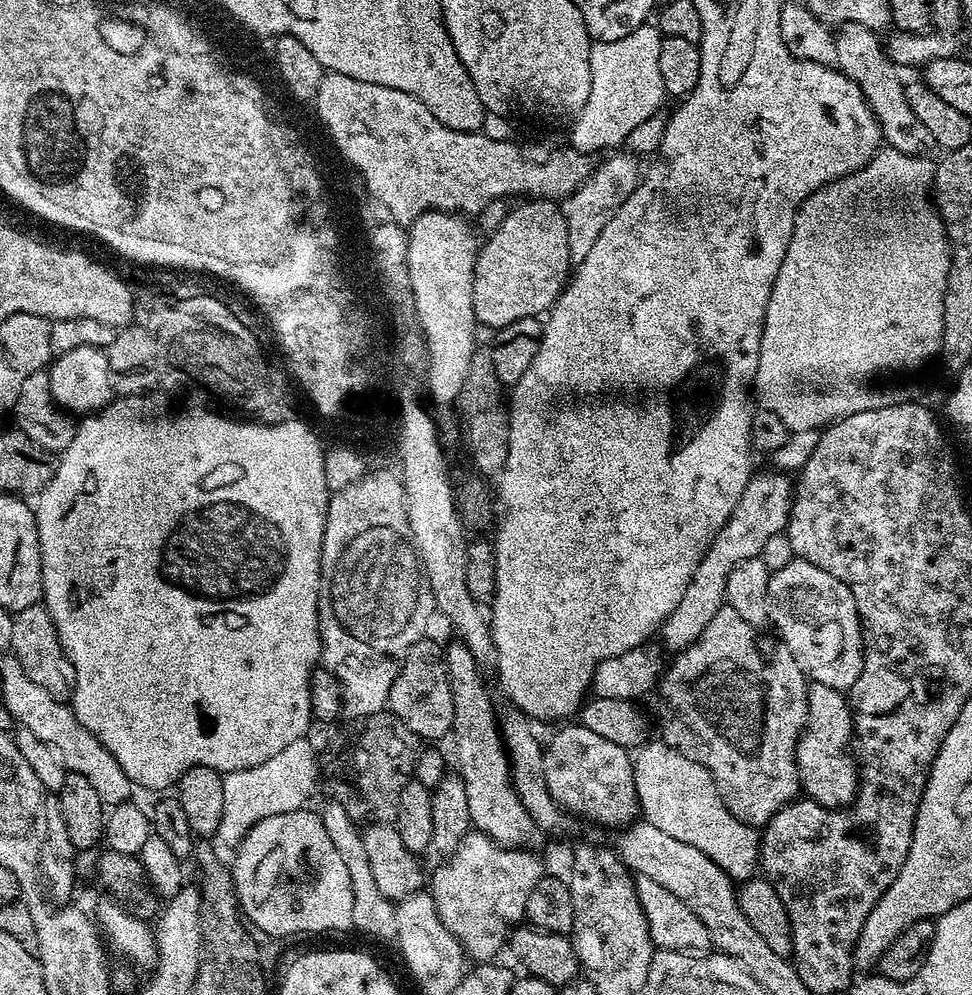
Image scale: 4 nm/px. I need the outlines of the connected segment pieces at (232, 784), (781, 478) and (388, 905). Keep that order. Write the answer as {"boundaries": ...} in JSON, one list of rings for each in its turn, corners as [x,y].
{"boundaries":[[[[311,739],[295,740],[290,746],[282,746],[278,754],[267,764],[259,768],[249,768],[246,774],[238,772],[223,773],[222,806],[220,821],[214,840],[228,850],[239,846],[255,824],[274,814],[298,812],[312,796],[312,791],[318,788],[322,776],[322,764],[318,752],[312,749]]],[[[769,471],[765,476],[756,474],[749,480],[746,490],[742,490],[742,498],[738,498],[738,506],[734,506],[730,518],[712,539],[702,562],[698,562],[690,578],[690,586],[686,586],[686,594],[682,594],[682,602],[674,606],[674,610],[660,625],[658,636],[664,639],[663,647],[669,653],[675,654],[687,648],[699,638],[702,630],[706,630],[706,626],[710,626],[710,618],[714,618],[714,614],[725,607],[727,576],[730,572],[740,563],[757,559],[766,542],[787,529],[794,484],[784,472]]],[[[325,803],[324,809],[319,809],[318,815],[326,834],[330,834],[330,842],[334,842],[338,855],[350,873],[350,890],[354,890],[354,918],[352,928],[364,936],[373,936],[376,940],[391,941],[396,934],[396,904],[386,898],[386,894],[378,891],[370,871],[370,862],[366,859],[366,848],[362,846],[361,829],[355,820],[346,814],[341,804]]]]}

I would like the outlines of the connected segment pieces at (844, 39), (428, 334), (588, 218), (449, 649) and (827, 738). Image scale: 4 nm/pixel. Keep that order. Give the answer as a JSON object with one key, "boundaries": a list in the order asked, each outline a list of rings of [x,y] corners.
{"boundaries":[[[[847,24],[841,27],[835,33],[838,50],[835,67],[860,88],[864,101],[868,103],[868,109],[880,124],[880,134],[887,147],[911,156],[921,155],[925,151],[923,148],[935,149],[935,138],[930,134],[930,130],[926,130],[926,126],[922,126],[922,122],[918,122],[914,110],[910,110],[910,102],[906,102],[904,93],[905,81],[900,80],[901,73],[889,59],[882,40],[876,36],[879,35],[873,29],[862,24]]],[[[423,212],[406,228],[408,249],[402,254],[402,260],[409,266],[409,288],[413,291],[414,309],[417,311],[418,322],[428,351],[426,382],[428,378],[428,396],[432,399],[431,407],[436,416],[445,411],[448,401],[456,395],[457,388],[460,388],[460,381],[464,379],[465,369],[470,365],[471,356],[478,348],[476,343],[478,325],[472,305],[472,282],[478,240],[472,237],[467,223],[469,224],[467,219],[450,212]]],[[[615,153],[601,167],[593,171],[578,191],[572,193],[562,207],[567,218],[567,234],[569,235],[570,258],[573,265],[578,265],[590,254],[591,247],[598,242],[598,237],[606,228],[606,223],[621,209],[623,202],[630,198],[642,179],[636,162],[637,157],[631,153]]],[[[450,643],[444,649],[444,661],[450,678],[450,690],[454,698],[454,722],[450,741],[456,747],[458,775],[466,786],[466,802],[470,802],[472,828],[489,836],[495,844],[504,848],[529,847],[538,829],[526,807],[519,800],[512,784],[508,751],[501,736],[498,714],[492,709],[492,696],[480,677],[481,665],[470,654],[466,645]]],[[[821,684],[809,687],[808,717],[800,730],[796,765],[803,795],[824,808],[846,808],[856,798],[860,773],[857,757],[853,749],[848,749],[852,744],[852,724],[850,700],[841,689]]]]}

